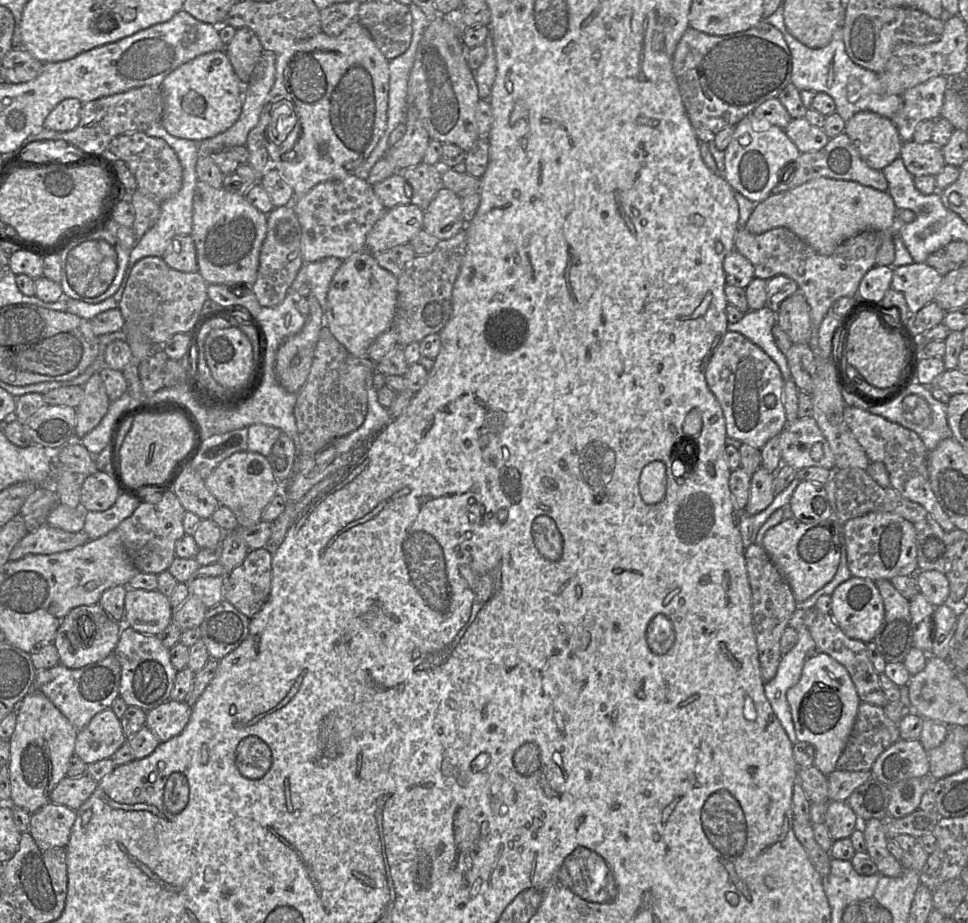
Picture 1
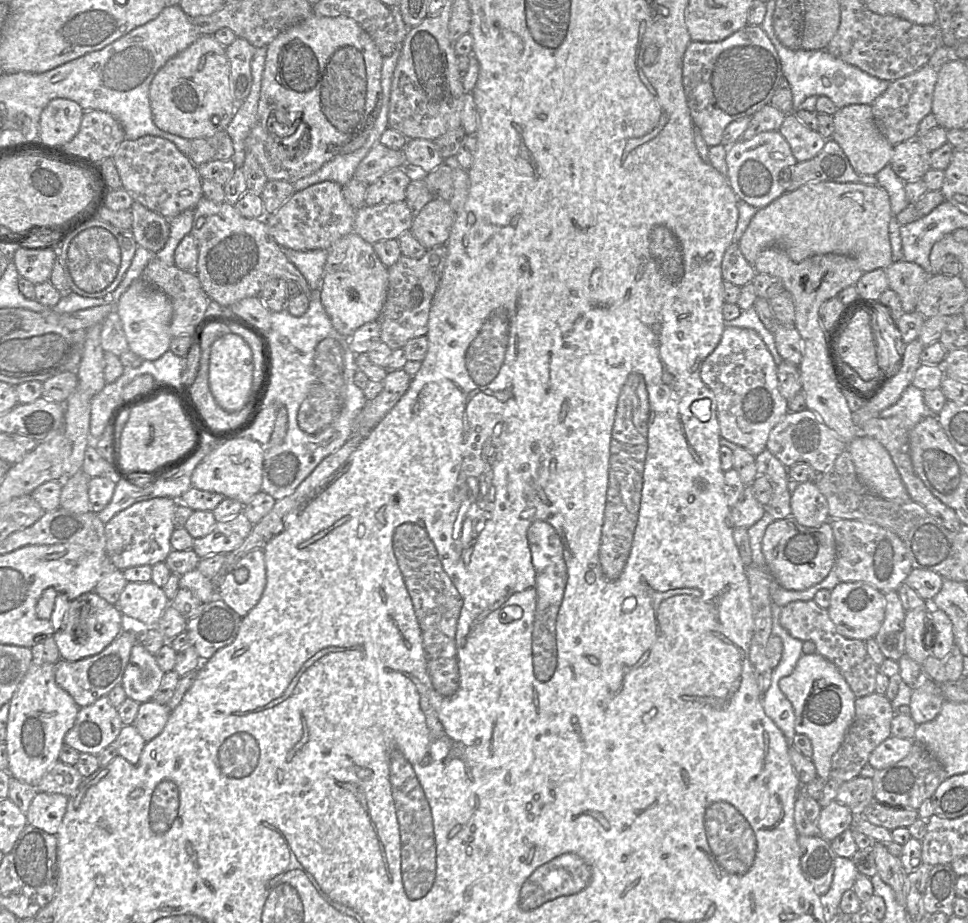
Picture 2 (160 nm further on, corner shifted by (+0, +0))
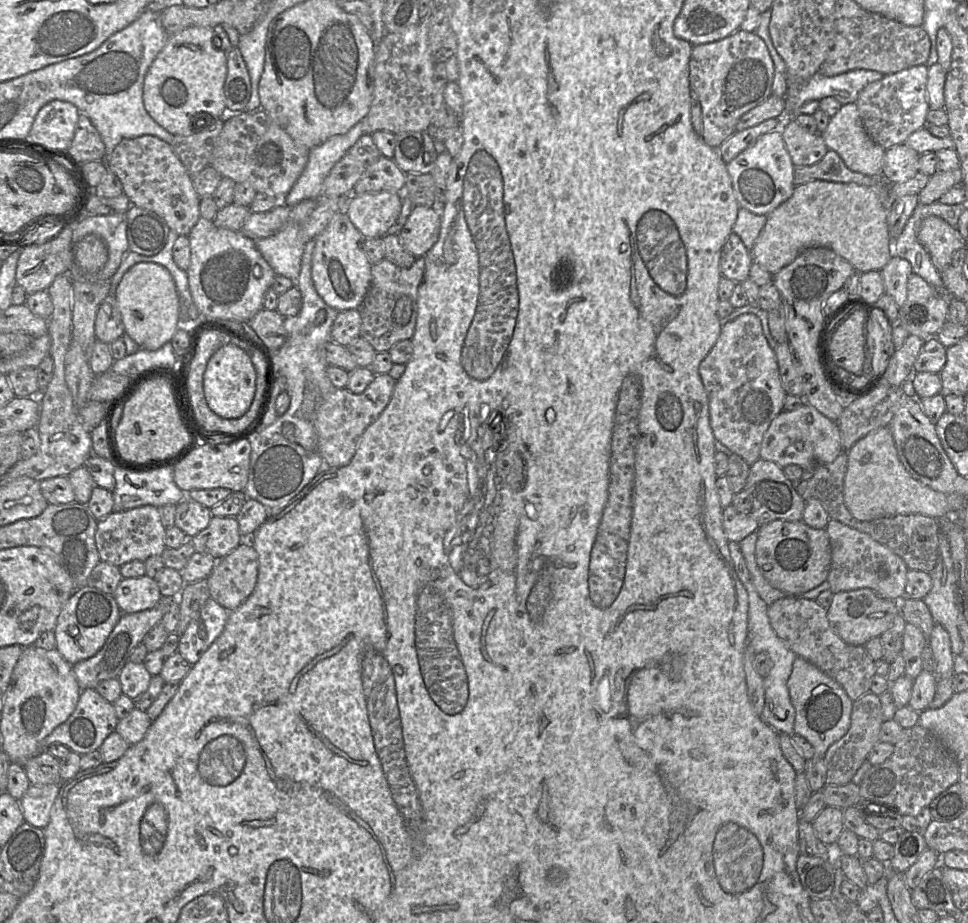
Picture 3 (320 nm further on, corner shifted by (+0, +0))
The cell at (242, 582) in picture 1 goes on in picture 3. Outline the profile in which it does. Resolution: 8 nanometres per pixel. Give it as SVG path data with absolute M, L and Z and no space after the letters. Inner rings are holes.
M242 541L228 555L215 561L207 577L210 597L230 612L252 593L257 576L257 552L249 541Z

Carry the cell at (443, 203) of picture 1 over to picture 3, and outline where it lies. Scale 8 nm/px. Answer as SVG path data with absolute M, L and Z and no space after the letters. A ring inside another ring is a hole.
M414 206L398 233L402 246L416 258L423 257L437 242L441 216L432 207Z

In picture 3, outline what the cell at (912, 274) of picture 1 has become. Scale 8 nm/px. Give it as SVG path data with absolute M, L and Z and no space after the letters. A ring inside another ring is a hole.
M892 256L880 272L885 293L895 300L898 308L901 308L907 299L908 279L913 273L911 264L904 258Z

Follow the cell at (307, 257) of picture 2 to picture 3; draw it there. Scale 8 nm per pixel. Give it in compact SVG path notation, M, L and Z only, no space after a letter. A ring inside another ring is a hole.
M288 224L274 235L254 239L256 248L274 272L296 281L301 268L301 257L307 242L299 238L299 224Z

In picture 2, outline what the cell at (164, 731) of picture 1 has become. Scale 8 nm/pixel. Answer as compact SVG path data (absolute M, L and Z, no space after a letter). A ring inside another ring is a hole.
M148 701L140 704L136 719L132 725L146 742L158 736L164 729L171 710L166 704Z

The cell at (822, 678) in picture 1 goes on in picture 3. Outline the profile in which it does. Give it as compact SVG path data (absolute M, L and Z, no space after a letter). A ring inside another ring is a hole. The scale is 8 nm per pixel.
M801 657L793 663L787 687L795 708L794 734L802 736L812 745L815 756L823 757L828 748L848 731L853 701L839 683Z

